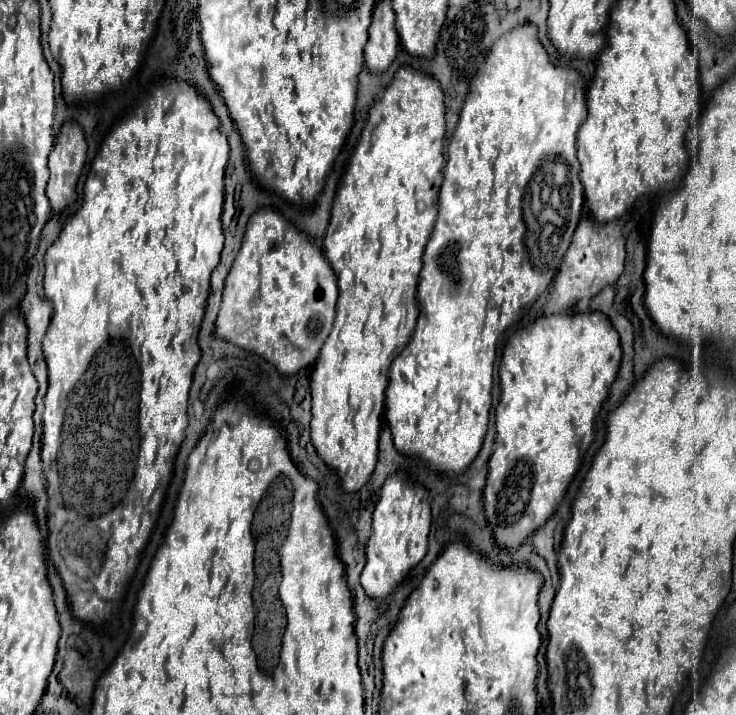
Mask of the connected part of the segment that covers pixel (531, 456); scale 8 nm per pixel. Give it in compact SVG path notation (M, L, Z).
M603 313L537 317L525 327L517 341L507 345L501 357L501 399L495 409L495 451L489 459L487 503L485 517L493 529L493 539L499 547L515 551L529 535L533 535L555 513L573 481L583 451L595 437L595 417L609 395L609 387L617 379L623 351L619 333Z

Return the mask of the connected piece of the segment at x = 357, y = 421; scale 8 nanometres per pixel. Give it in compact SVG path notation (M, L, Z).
M399 69L395 81L369 111L367 125L349 159L341 187L337 189L331 223L323 239L325 257L337 275L339 299L333 331L323 343L311 375L311 441L317 455L337 473L341 487L349 493L359 491L373 475L389 367L415 331L421 257L435 225L435 203L443 183L443 133L445 109L439 83L415 69Z

